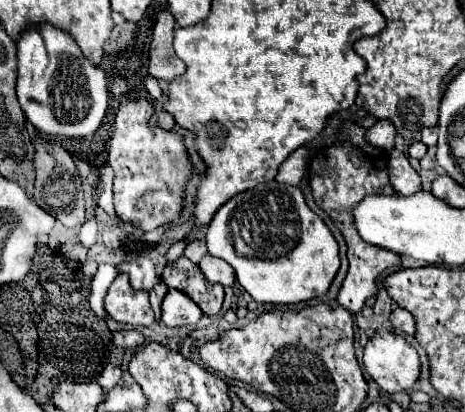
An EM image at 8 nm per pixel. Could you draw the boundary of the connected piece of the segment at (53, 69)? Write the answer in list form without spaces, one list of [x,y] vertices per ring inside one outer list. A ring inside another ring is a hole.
[[[51,25],[27,29],[17,41],[17,93],[27,121],[49,139],[77,139],[97,131],[97,113],[107,109],[107,77],[91,65],[77,43]]]

